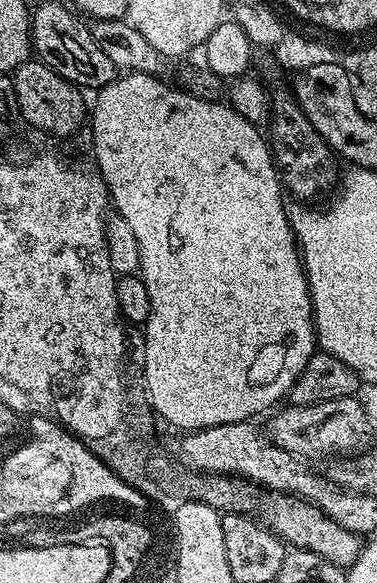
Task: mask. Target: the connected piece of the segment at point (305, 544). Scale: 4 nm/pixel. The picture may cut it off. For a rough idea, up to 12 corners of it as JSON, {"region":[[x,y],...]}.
{"region":[[199,475],[197,501],[350,567],[361,541],[309,501]]}

